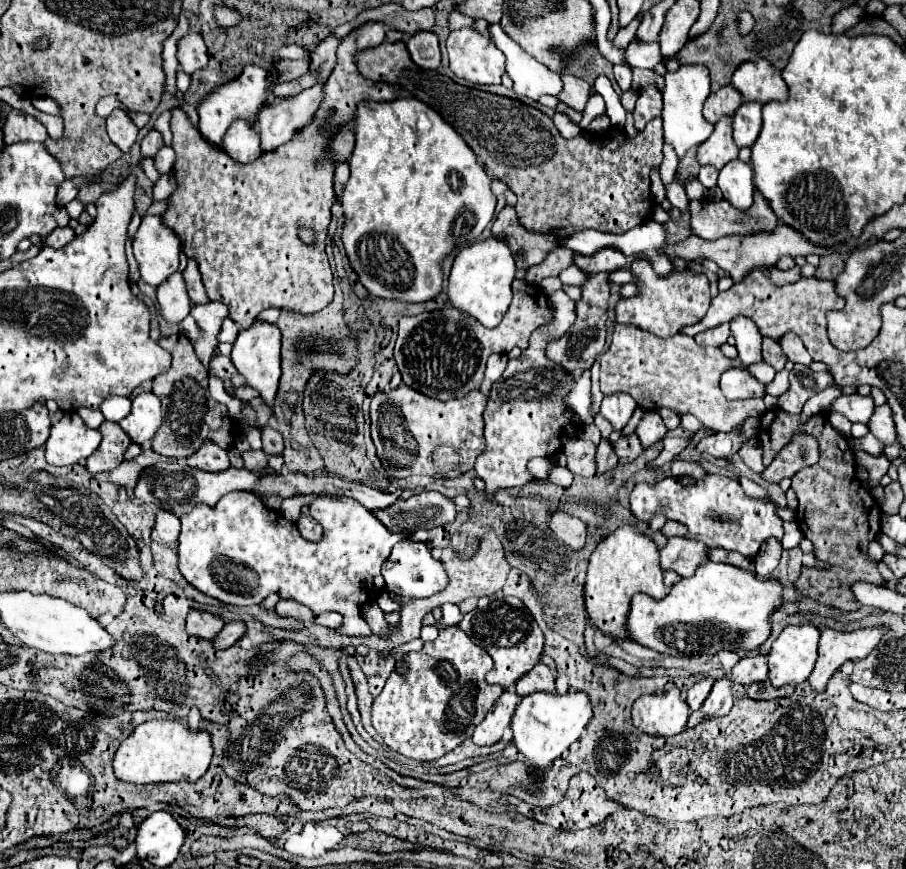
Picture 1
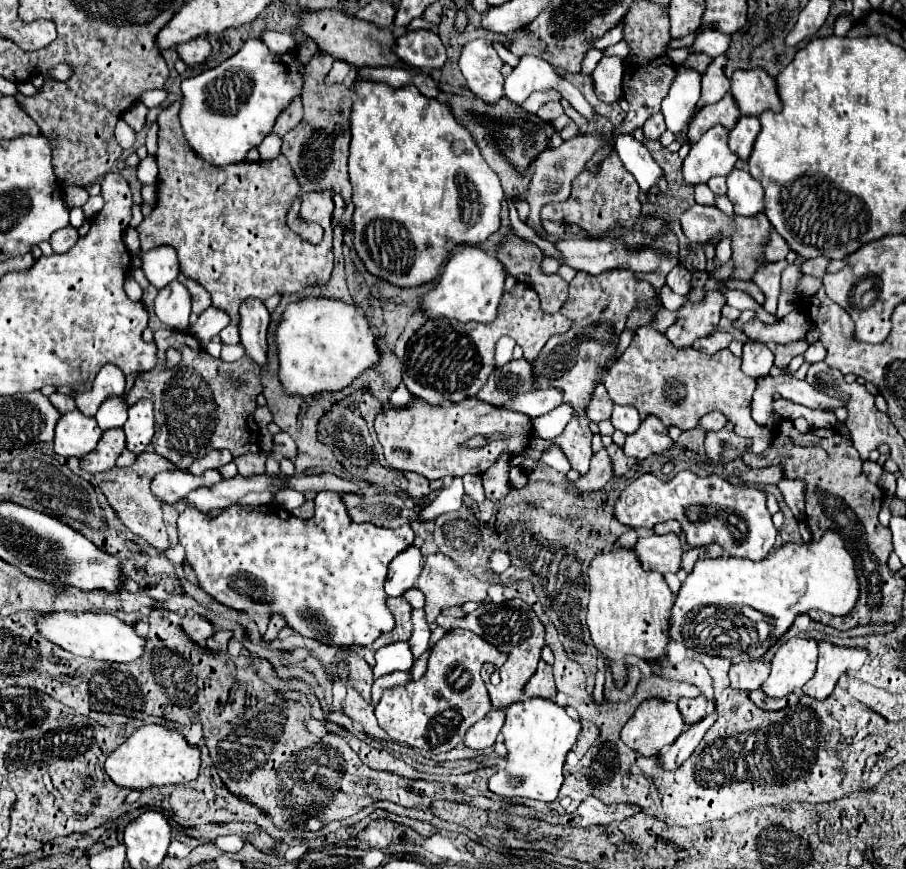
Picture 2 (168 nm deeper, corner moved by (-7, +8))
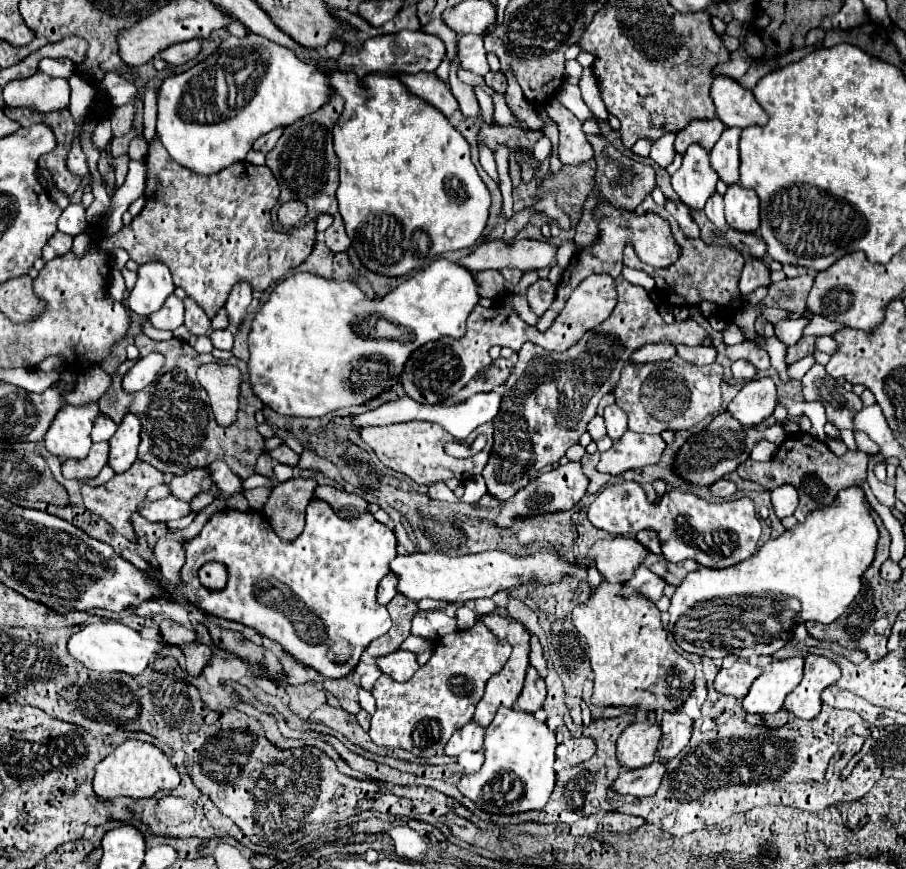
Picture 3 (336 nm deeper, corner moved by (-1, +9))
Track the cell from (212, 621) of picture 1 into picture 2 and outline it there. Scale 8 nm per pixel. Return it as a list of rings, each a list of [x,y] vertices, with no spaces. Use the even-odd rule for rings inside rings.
[[[191,611],[181,621],[181,627],[195,643],[203,643],[215,633],[215,625],[211,621],[207,621],[205,617],[201,617],[197,613],[191,613]]]

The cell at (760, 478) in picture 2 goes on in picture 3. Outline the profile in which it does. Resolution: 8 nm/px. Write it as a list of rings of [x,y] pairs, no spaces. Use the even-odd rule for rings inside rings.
[[[719,480],[719,482],[715,482],[711,488],[711,494],[713,496],[717,496],[717,498],[727,498],[727,496],[731,496],[735,490],[737,490],[737,486],[731,482],[731,480]]]

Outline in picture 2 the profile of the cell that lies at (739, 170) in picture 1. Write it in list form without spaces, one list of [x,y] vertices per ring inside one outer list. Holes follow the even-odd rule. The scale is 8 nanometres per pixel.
[[[735,169],[727,175],[727,197],[737,215],[757,215],[763,211],[763,187],[745,169]]]

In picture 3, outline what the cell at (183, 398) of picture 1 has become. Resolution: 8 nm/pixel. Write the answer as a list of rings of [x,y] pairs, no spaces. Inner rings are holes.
[[[137,334],[135,336],[135,346],[139,348],[139,356],[147,356],[151,352],[159,352],[165,356],[165,364],[161,366],[157,378],[143,390],[139,392],[133,392],[133,394],[127,394],[123,388],[121,388],[121,376],[125,374],[125,370],[129,368],[129,362],[119,366],[115,374],[111,374],[111,386],[107,388],[107,392],[99,398],[99,410],[109,416],[115,424],[121,424],[123,416],[127,412],[131,414],[137,414],[137,418],[141,420],[141,444],[139,444],[139,460],[155,466],[157,470],[161,470],[163,474],[167,476],[177,476],[177,474],[185,474],[187,470],[193,470],[193,468],[207,468],[211,462],[215,460],[223,460],[227,462],[227,466],[231,468],[231,472],[235,476],[239,476],[241,480],[247,480],[249,476],[253,476],[255,472],[255,462],[261,454],[265,454],[265,438],[257,432],[257,422],[255,422],[255,416],[253,416],[253,410],[251,414],[247,414],[245,410],[239,410],[237,414],[237,422],[229,428],[223,428],[215,422],[215,416],[213,416],[213,410],[209,406],[209,398],[207,398],[207,392],[199,386],[197,382],[197,368],[203,364],[201,362],[201,354],[197,354],[187,342],[183,340],[177,340],[177,338],[171,338],[167,342],[155,342],[151,338],[147,338],[145,334]]]

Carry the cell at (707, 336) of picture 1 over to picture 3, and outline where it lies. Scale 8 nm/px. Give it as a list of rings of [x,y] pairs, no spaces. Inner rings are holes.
[[[679,344],[679,346],[677,346],[677,356],[685,358],[687,362],[693,362],[693,364],[697,364],[697,366],[703,366],[703,364],[711,364],[711,362],[715,362],[717,350],[715,350],[715,348],[705,348],[705,346],[689,348],[689,346]]]

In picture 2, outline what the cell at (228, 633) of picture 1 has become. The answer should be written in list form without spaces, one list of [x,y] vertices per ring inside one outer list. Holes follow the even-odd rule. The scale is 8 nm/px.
[[[225,629],[225,631],[217,631],[213,637],[207,639],[207,649],[213,651],[225,651],[227,649],[227,641],[233,637],[233,631]]]

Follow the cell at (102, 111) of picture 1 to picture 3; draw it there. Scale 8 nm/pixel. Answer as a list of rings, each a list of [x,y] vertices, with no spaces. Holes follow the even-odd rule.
[[[129,103],[119,108],[113,108],[113,116],[111,116],[111,132],[115,138],[121,138],[125,134],[131,132],[134,120],[134,104]]]

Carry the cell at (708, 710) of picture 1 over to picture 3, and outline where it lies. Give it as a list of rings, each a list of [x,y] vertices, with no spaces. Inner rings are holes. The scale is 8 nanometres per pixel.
[[[659,760],[653,762],[653,766],[641,768],[641,770],[621,770],[615,782],[611,784],[611,790],[617,794],[631,794],[637,798],[653,796],[661,784],[661,778],[665,774],[665,764]]]

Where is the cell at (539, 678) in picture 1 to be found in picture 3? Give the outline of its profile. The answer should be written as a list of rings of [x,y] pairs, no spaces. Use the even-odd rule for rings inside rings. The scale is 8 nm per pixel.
[[[527,668],[525,686],[523,686],[523,692],[521,692],[519,700],[517,700],[517,708],[523,710],[523,712],[531,712],[533,714],[543,706],[545,696],[547,696],[545,682],[537,676],[537,672],[533,668]]]

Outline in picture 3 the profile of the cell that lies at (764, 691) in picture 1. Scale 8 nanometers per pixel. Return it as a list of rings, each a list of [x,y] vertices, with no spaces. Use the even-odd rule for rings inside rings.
[[[783,708],[775,714],[765,714],[765,716],[757,716],[757,714],[747,714],[745,720],[753,726],[753,724],[761,724],[761,726],[769,726],[769,728],[781,728],[787,724],[789,720],[789,712],[785,712]]]

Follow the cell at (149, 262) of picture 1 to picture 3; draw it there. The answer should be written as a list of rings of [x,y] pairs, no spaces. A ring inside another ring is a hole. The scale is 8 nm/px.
[[[163,262],[143,264],[137,272],[137,284],[127,296],[127,308],[139,316],[151,316],[165,304],[173,290],[171,272]]]

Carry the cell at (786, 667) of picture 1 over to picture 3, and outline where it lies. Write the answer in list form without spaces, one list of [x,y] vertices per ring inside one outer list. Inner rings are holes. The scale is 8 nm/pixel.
[[[787,658],[773,662],[751,686],[743,698],[747,714],[775,714],[783,708],[783,700],[797,688],[803,678],[803,658]]]

